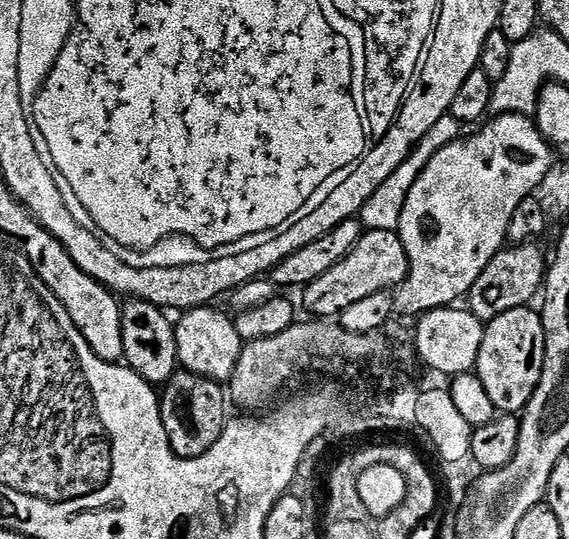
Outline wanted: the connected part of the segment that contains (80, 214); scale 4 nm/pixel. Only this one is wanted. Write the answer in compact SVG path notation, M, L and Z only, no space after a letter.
M50 148L37 150L36 156L40 156L44 160L44 168L48 168L48 172L52 172L52 184L56 184L56 188L60 188L60 200L65 199L64 208L69 208L68 212L72 212L72 220L76 220L76 224L80 224L80 232L92 232L92 236L96 236L96 240L100 240L100 244L104 244L104 248L108 248L108 252L112 252L112 256L116 256L118 262L127 261L130 268L136 268L138 272L176 272L176 268L184 268L187 265L193 265L199 259L199 247L188 239L185 232L164 232L164 236L160 236L160 240L152 240L152 244L124 244L124 240L115 240L112 232L108 232L104 228L104 224L100 224L96 220L96 216L90 215L88 204L84 204L84 199L80 197L80 192L75 192L72 188L72 180L68 180L68 176L64 176L64 168L59 168L56 164L56 156L52 156Z

